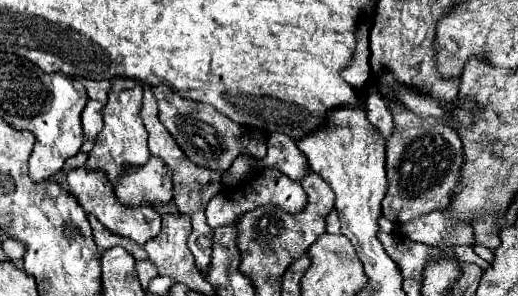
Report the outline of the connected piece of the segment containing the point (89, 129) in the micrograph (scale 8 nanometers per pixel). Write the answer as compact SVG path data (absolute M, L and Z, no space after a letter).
M88 100L86 108L82 110L82 130L84 130L84 142L80 152L90 152L94 146L94 140L102 128L102 110L104 106L96 100Z

